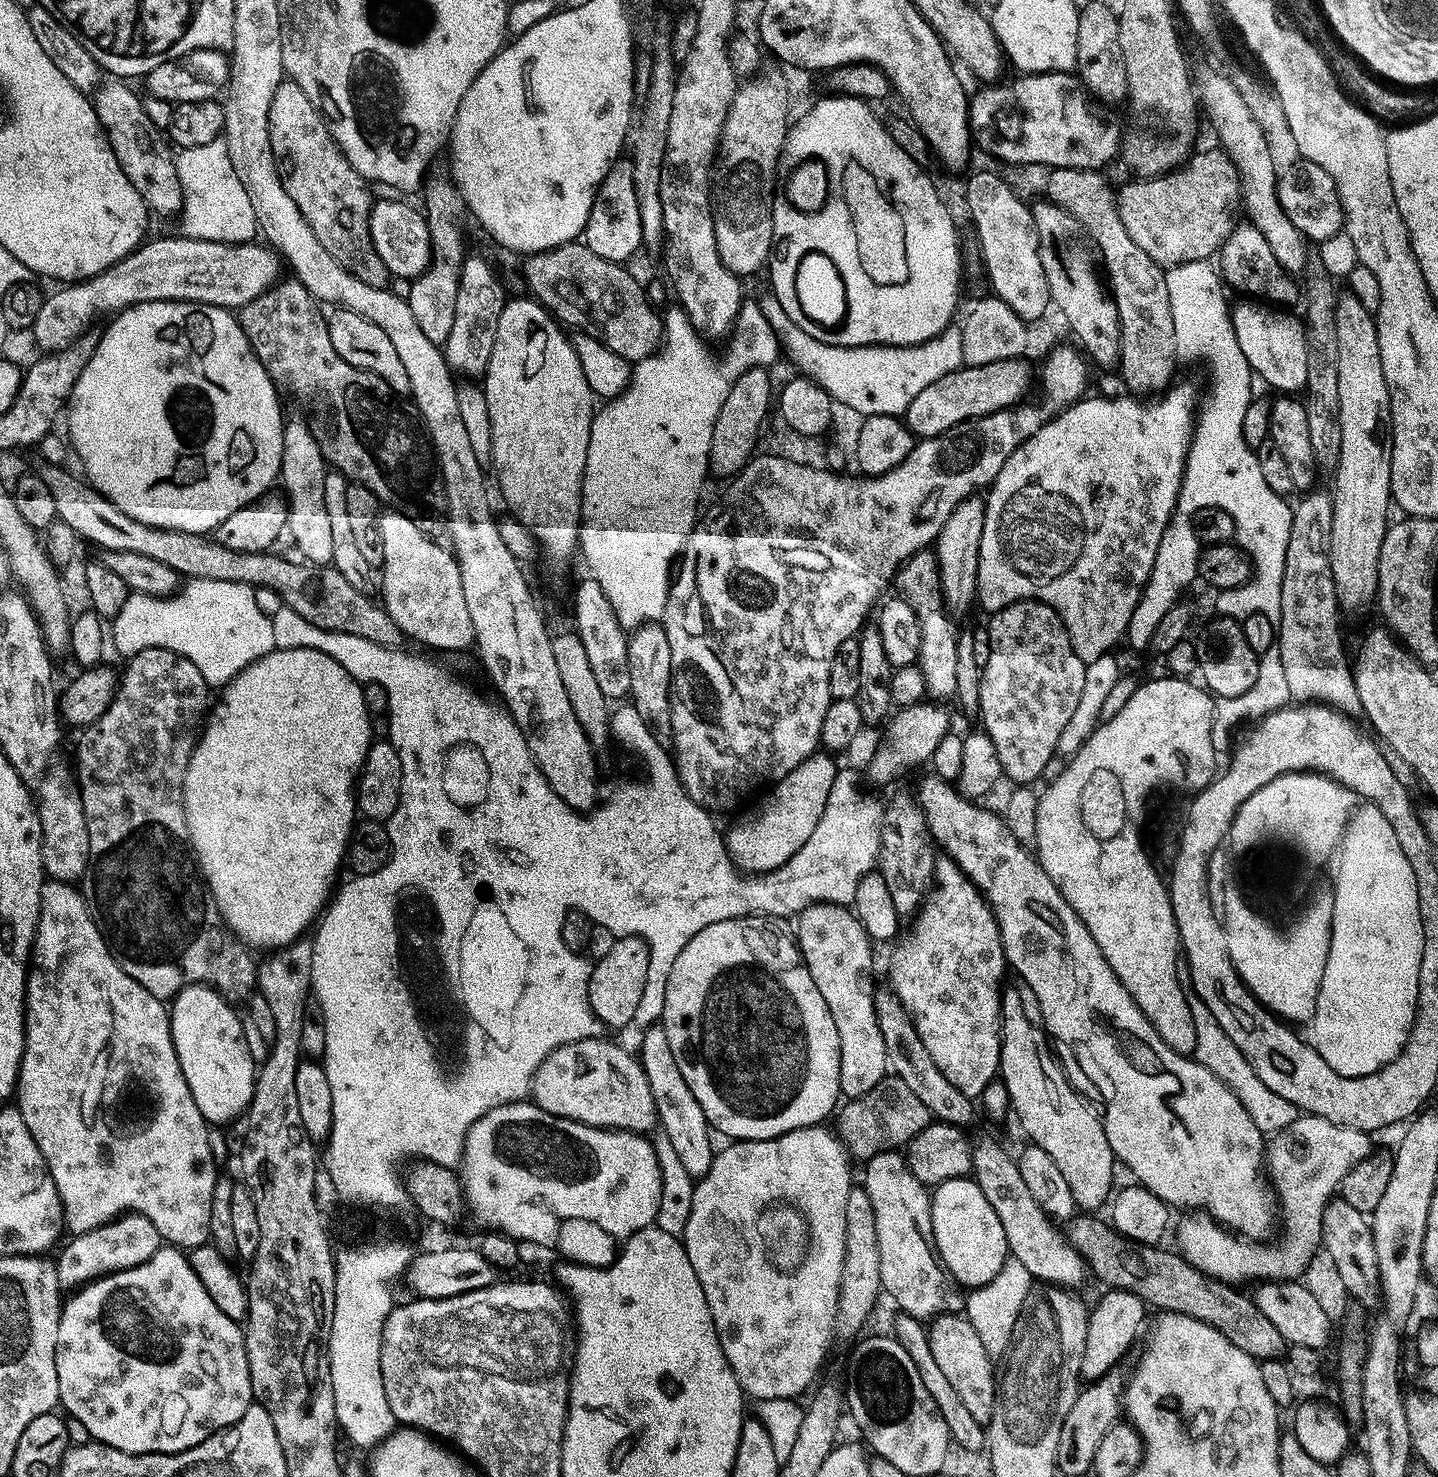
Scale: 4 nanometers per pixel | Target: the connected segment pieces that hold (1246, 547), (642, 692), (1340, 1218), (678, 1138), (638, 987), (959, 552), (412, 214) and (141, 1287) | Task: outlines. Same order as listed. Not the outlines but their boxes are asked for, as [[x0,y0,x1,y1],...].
[[1167,262,1294,622],[628,623,672,734],[1323,1198,1383,1312],[642,1026,714,1178],[590,936,654,1028],[934,498,986,618],[368,201,432,282],[56,1246,254,1456]]

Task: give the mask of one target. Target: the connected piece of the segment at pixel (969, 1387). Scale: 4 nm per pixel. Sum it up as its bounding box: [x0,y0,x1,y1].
[931,1318,998,1426]

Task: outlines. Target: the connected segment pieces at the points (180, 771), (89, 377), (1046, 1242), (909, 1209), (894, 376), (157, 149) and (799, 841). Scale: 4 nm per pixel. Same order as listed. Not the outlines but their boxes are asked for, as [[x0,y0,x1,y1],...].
[[77,650,212,853],[66,300,286,537],[972,1140,1090,1290],[866,1154,966,1322],[759,294,965,418],[93,82,184,218],[726,755,838,874]]

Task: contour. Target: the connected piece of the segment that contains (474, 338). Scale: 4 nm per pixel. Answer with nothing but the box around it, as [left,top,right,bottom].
[444,255,508,379]

